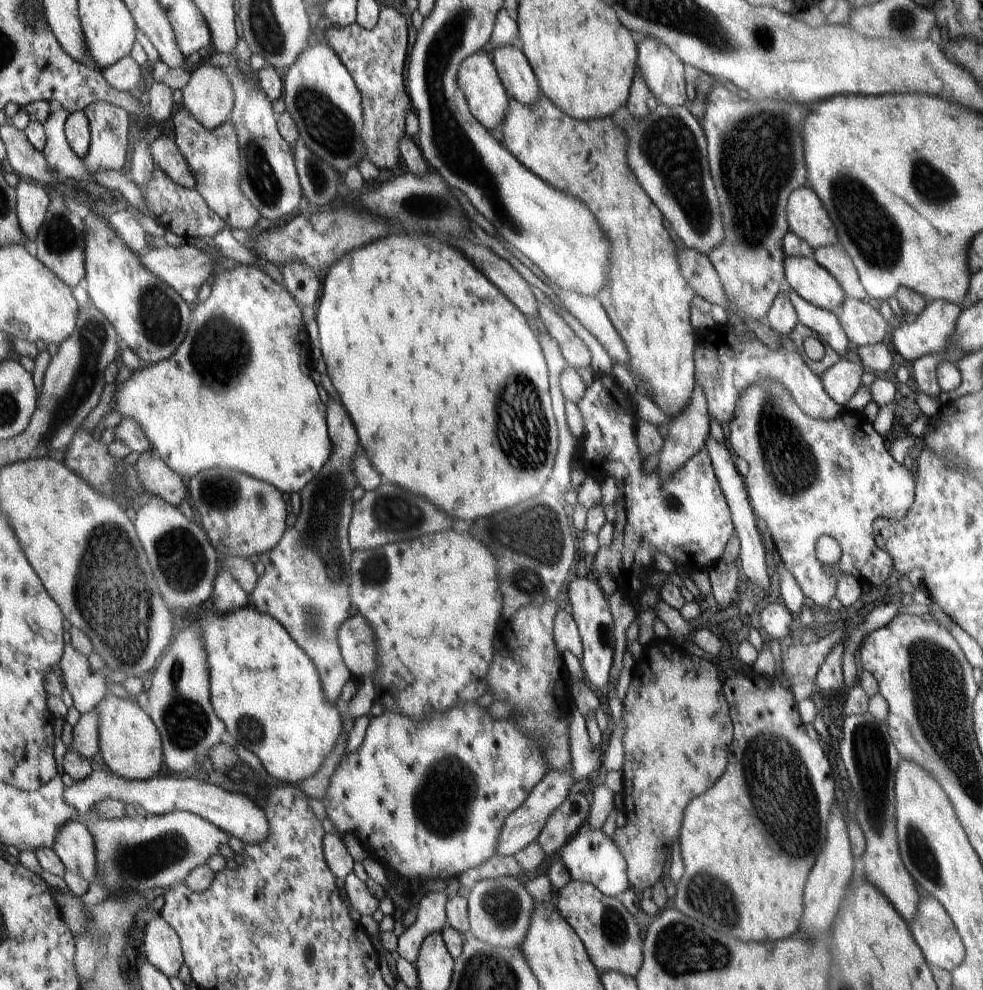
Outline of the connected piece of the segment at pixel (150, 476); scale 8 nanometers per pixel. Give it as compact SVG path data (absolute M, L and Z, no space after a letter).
M154 448L140 453L136 464L136 474L140 476L140 486L148 495L158 496L178 508L188 500L186 481L158 456Z

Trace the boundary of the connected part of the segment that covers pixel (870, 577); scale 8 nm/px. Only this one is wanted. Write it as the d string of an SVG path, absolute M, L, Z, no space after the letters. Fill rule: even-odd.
M762 380L762 382L754 384L754 386L748 386L748 388L746 388L739 397L740 400L736 402L734 416L732 416L732 419L728 422L730 429L730 435L728 438L730 441L730 447L732 447L732 450L736 452L738 457L744 458L748 464L748 474L746 474L743 481L749 496L752 510L754 510L754 514L758 519L762 518L762 520L764 520L764 524L766 524L768 532L772 535L775 550L781 556L784 566L786 566L786 568L792 572L792 576L796 578L796 582L798 582L798 586L800 586L802 594L811 598L816 604L818 604L818 606L829 606L832 597L836 594L836 578L826 574L824 566L822 566L822 563L816 556L816 542L820 536L824 535L834 538L834 540L838 542L838 546L840 546L842 556L840 560L838 560L838 564L835 565L838 567L840 572L854 576L854 578L857 578L862 585L868 584L873 587L884 584L890 576L890 572L892 572L892 556L890 556L888 552L884 552L884 549L876 546L876 541L873 537L873 526L875 520L892 519L898 522L898 520L902 520L902 518L908 514L908 510L911 508L915 496L914 473L912 474L904 464L898 463L892 455L889 454L888 449L886 449L886 444L884 443L884 438L874 431L874 428L867 421L867 418L864 415L843 410L842 414L838 416L838 418L834 418L834 420L816 420L811 416L804 414L804 412L798 408L796 402L792 400L792 396L788 394L788 390L786 390L780 382L776 382L776 380Z

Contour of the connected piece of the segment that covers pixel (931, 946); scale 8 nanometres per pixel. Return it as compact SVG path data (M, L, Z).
M932 895L920 899L918 910L916 910L916 916L914 916L912 922L910 922L910 930L912 930L914 940L916 940L918 946L922 948L922 954L924 954L926 960L930 960L934 966L952 972L952 970L958 968L958 966L962 964L964 956L966 956L962 939L942 904Z

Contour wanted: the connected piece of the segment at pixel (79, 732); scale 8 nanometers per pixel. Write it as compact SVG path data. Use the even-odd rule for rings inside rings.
M96 709L80 715L79 721L73 726L73 740L68 751L76 752L86 758L92 760L98 752L100 752L100 743L98 740L98 728L100 726L100 718Z

